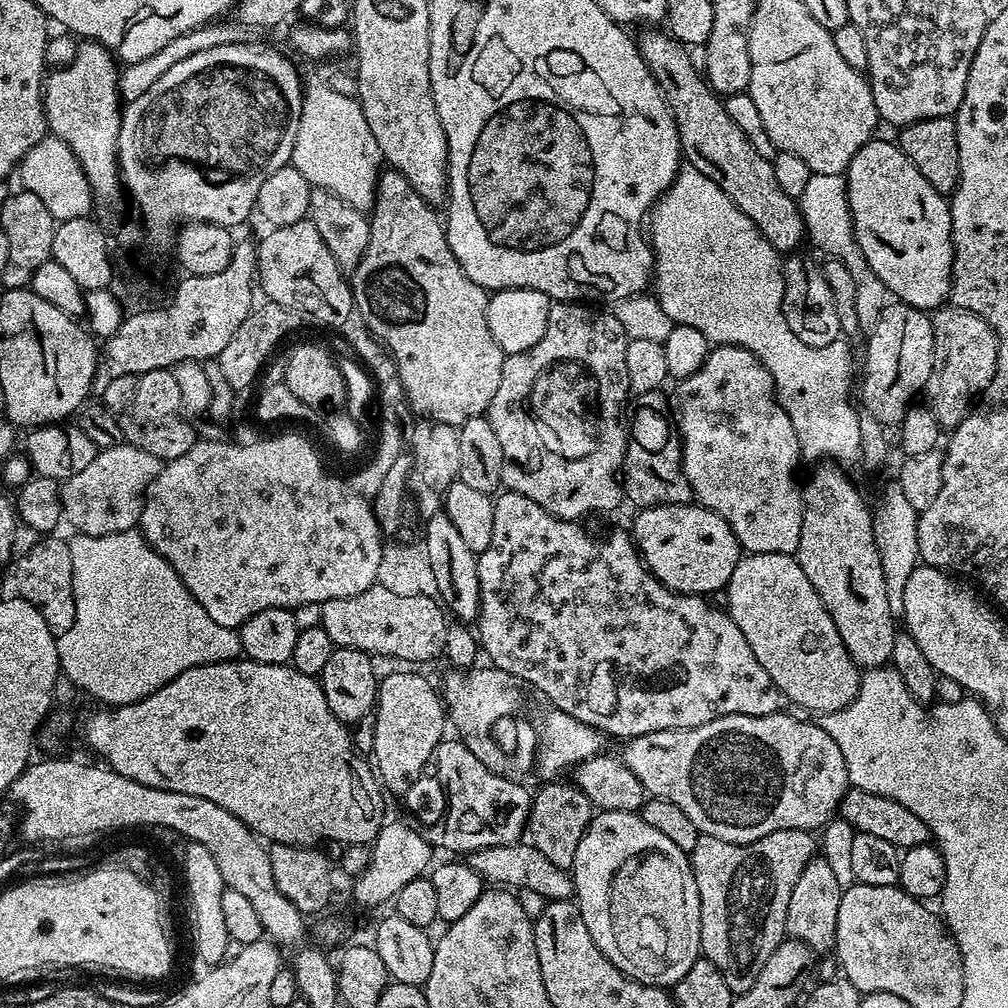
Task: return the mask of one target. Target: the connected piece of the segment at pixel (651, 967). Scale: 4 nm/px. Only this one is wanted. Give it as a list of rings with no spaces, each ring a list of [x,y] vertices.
[[[600,812],[593,815],[582,842],[578,842],[578,850],[580,852],[574,854],[574,862],[570,869],[574,902],[580,907],[582,922],[586,922],[586,930],[590,930],[590,938],[594,938],[594,946],[598,946],[598,950],[602,950],[602,954],[606,954],[606,958],[610,958],[610,962],[614,962],[614,966],[618,966],[618,970],[622,970],[622,974],[643,984],[668,990],[682,978],[686,978],[690,966],[694,966],[694,962],[701,959],[702,956],[700,951],[700,899],[689,853],[678,850],[678,846],[674,846],[674,842],[670,842],[670,838],[658,834],[658,830],[654,830],[654,826],[646,826],[644,819],[634,812]]]

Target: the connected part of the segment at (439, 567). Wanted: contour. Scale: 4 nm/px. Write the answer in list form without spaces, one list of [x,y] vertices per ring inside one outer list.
[[[436,510],[436,513],[425,522],[422,551],[434,573],[437,597],[442,601],[443,607],[459,623],[471,625],[480,614],[478,556],[470,550],[470,546],[466,546],[464,539],[458,535],[454,522],[450,522],[450,518],[443,510]]]

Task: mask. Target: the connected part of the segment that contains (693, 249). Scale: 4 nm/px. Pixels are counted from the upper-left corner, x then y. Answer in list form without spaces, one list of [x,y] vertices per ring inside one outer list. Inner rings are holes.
[[[691,166],[681,167],[671,186],[664,192],[664,195],[652,205],[650,219],[646,224],[646,232],[650,237],[652,259],[654,261],[654,275],[650,284],[653,289],[656,287],[656,289],[654,289],[656,301],[660,303],[662,310],[666,310],[666,314],[672,319],[673,324],[694,326],[694,330],[700,331],[708,340],[709,345],[719,346],[721,344],[738,344],[740,347],[750,350],[760,359],[762,366],[766,366],[766,370],[770,370],[772,381],[776,383],[776,398],[779,400],[782,410],[786,410],[790,422],[794,422],[794,434],[798,434],[800,455],[805,461],[859,461],[861,459],[861,454],[858,408],[854,403],[854,400],[854,405],[852,405],[852,400],[848,397],[851,392],[852,395],[854,392],[854,380],[852,384],[852,348],[848,345],[851,343],[849,343],[847,339],[841,338],[835,340],[833,344],[827,344],[826,346],[806,346],[806,342],[802,342],[802,338],[798,338],[798,334],[794,334],[794,330],[790,330],[790,326],[786,326],[786,318],[784,317],[784,311],[782,310],[784,273],[782,271],[781,253],[777,252],[774,246],[770,246],[770,242],[760,233],[758,226],[754,226],[754,222],[750,222],[750,218],[746,218],[746,214],[742,214],[742,210],[738,210],[738,206],[734,206],[734,202],[730,202],[730,198],[726,198],[722,186],[718,186],[718,182],[706,178],[706,174],[702,174],[702,170],[698,170]]]

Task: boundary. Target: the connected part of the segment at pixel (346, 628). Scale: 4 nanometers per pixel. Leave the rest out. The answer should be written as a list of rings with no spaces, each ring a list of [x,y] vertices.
[[[375,583],[371,588],[362,590],[362,594],[330,598],[320,605],[320,609],[320,627],[330,634],[330,642],[335,647],[362,650],[373,658],[393,656],[396,660],[409,660],[412,666],[420,666],[416,664],[432,660],[435,656],[444,656],[450,620],[439,599],[403,597]]]

